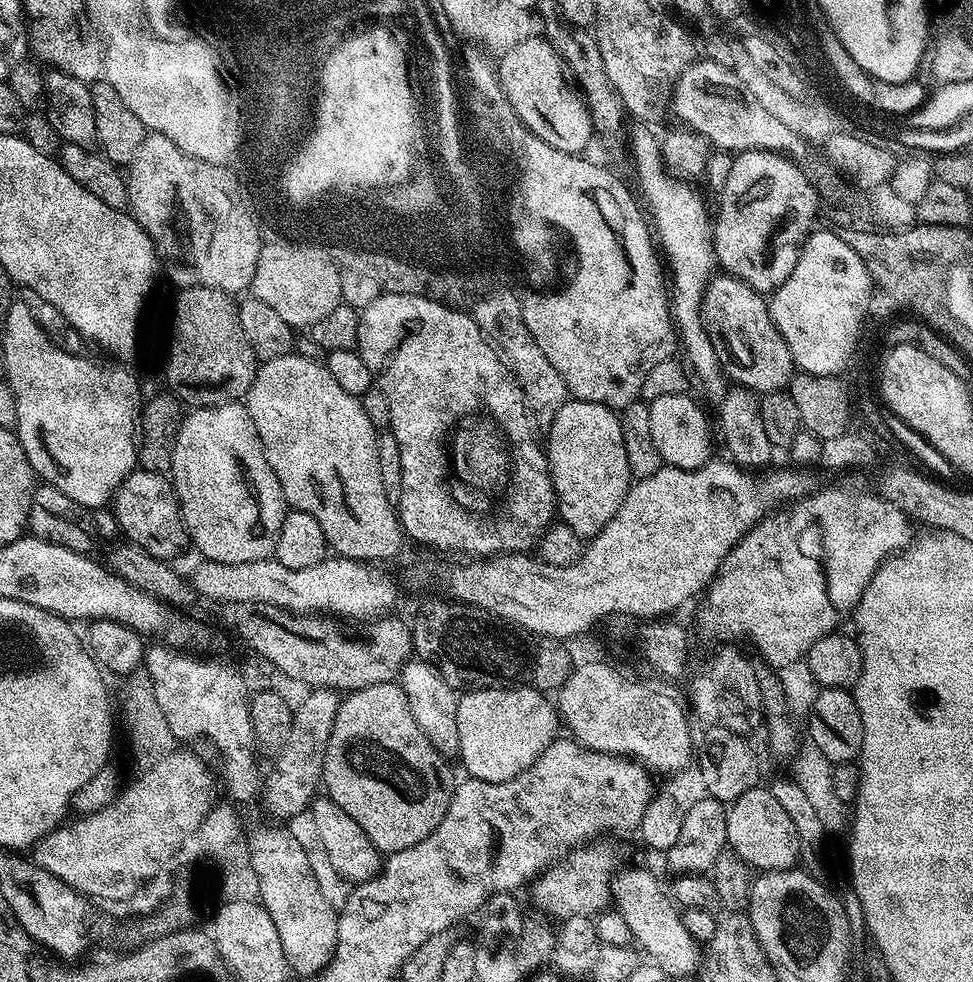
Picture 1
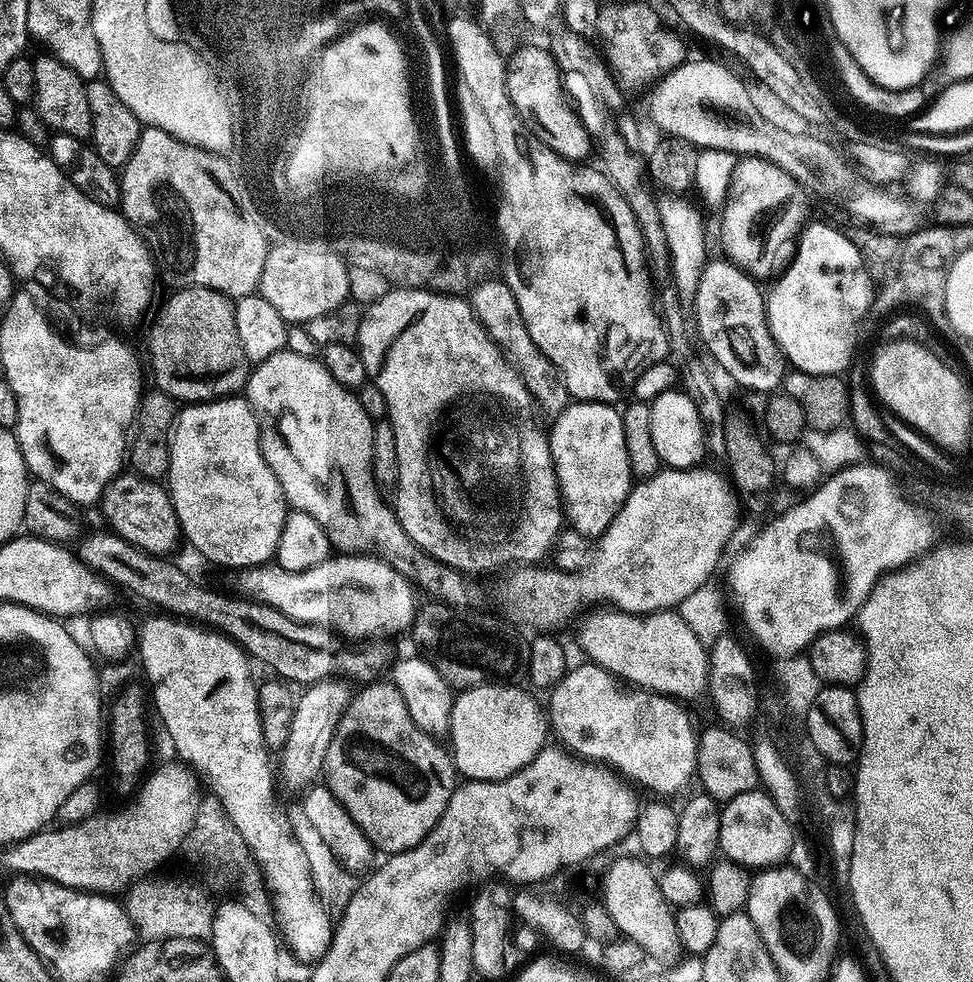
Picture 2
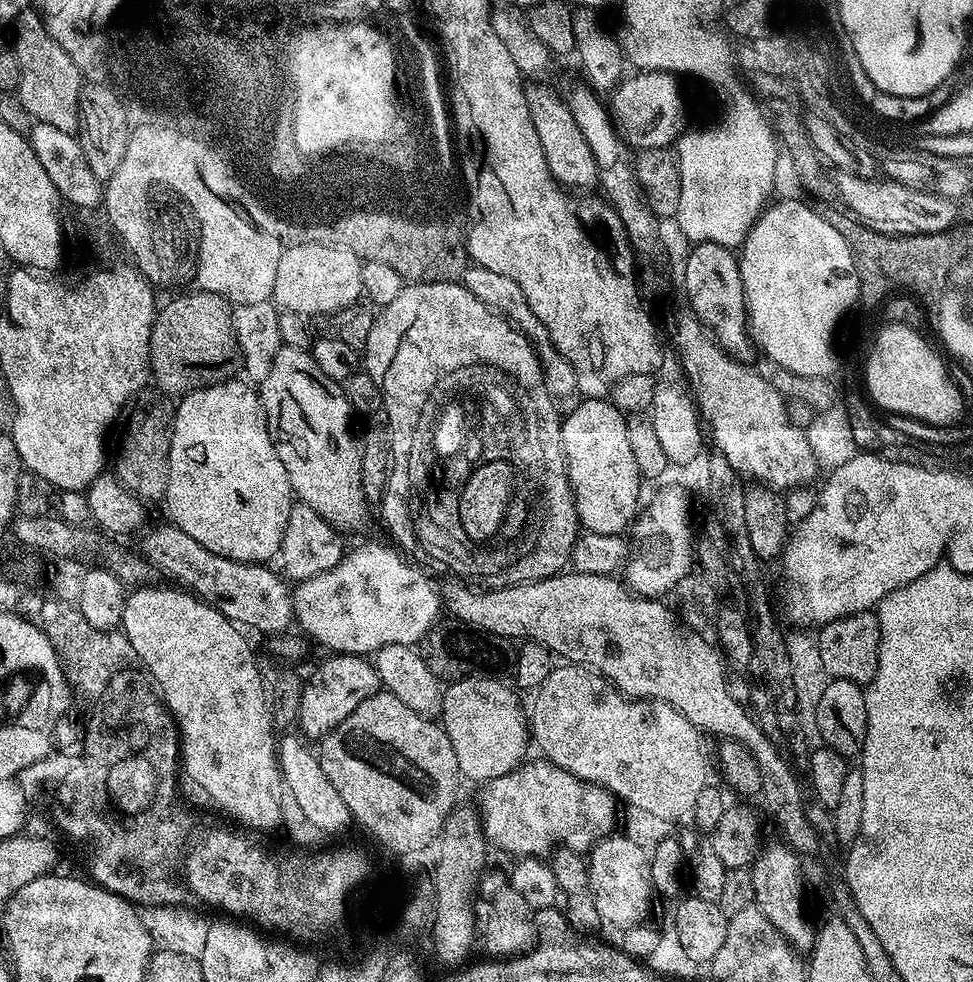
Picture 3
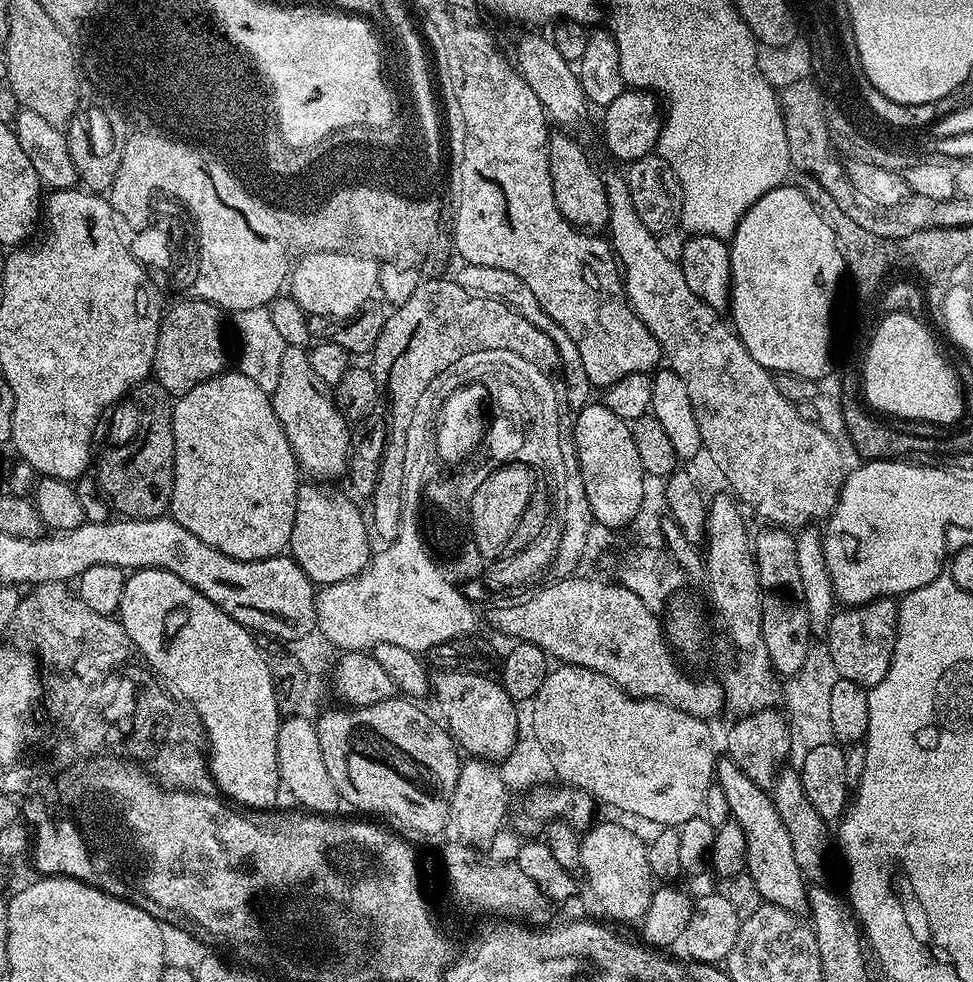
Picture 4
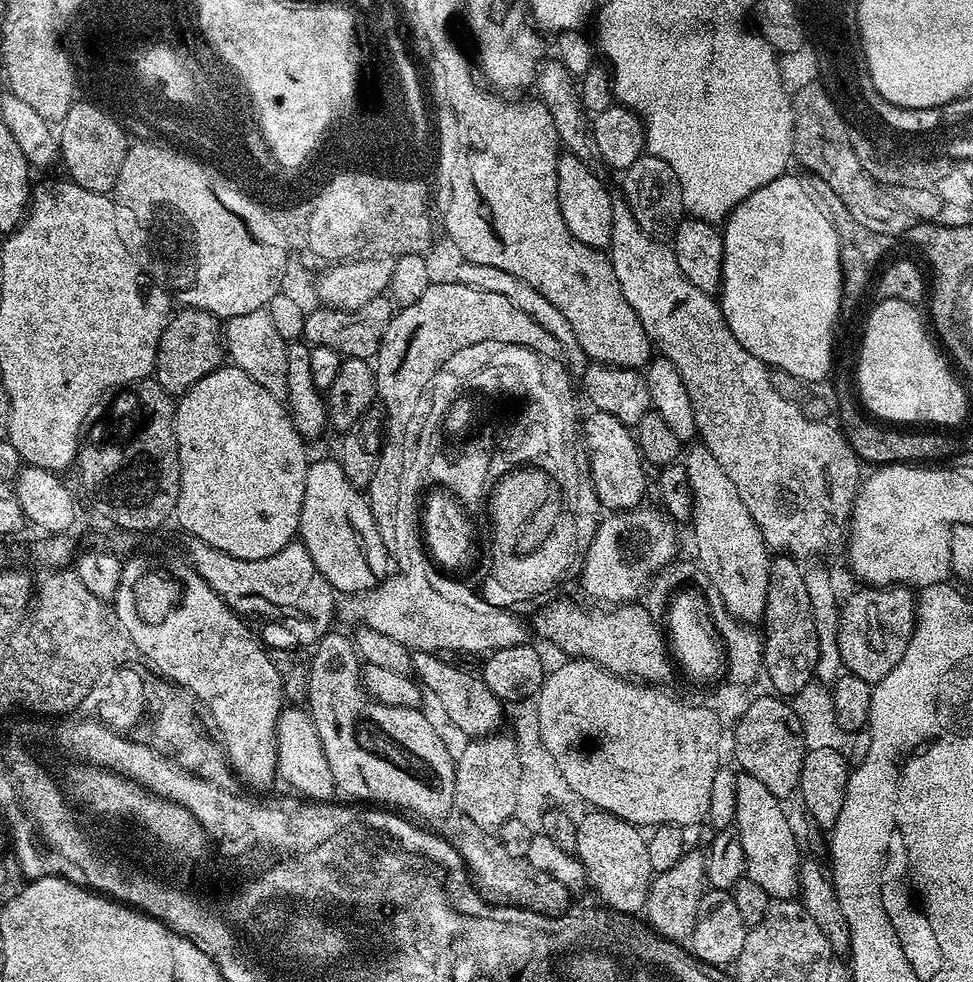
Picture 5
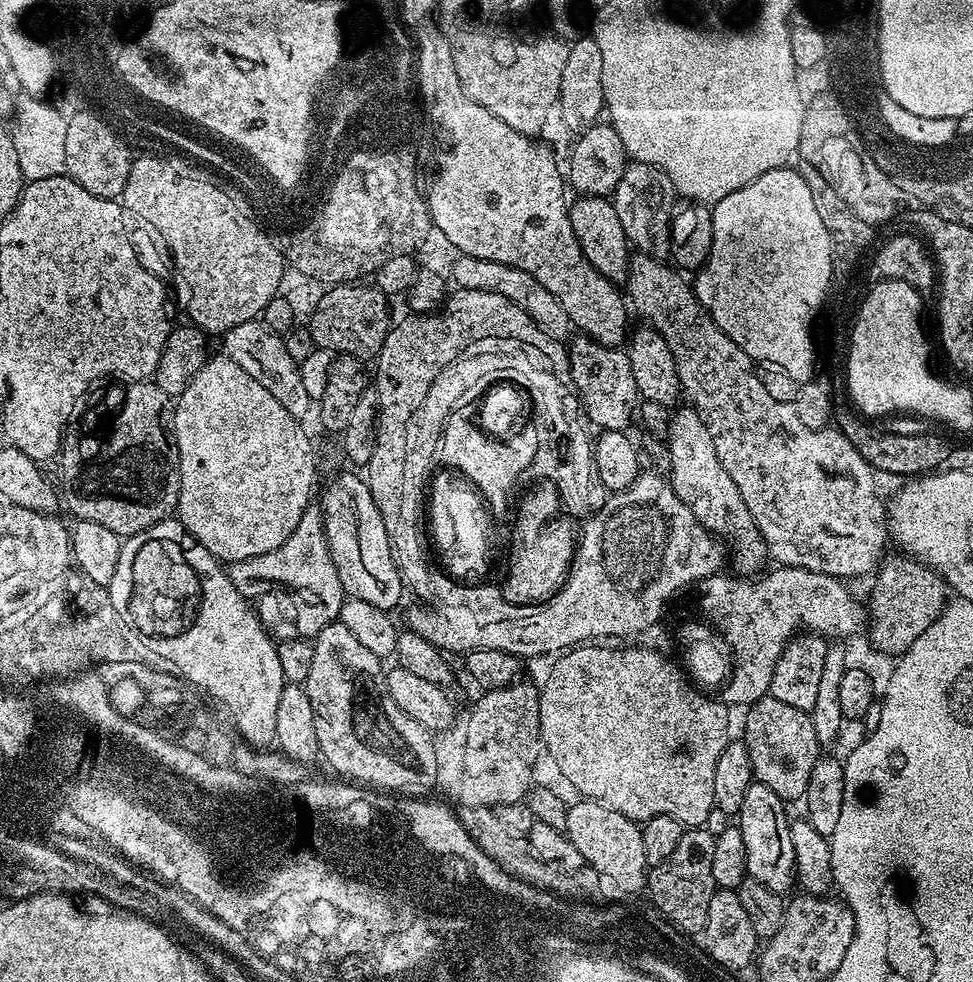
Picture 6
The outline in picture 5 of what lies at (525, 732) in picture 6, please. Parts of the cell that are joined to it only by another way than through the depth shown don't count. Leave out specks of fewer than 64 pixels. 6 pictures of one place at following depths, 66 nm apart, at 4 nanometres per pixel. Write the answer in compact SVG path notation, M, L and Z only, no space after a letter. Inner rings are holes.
M495 732L489 736L473 737L456 758L454 804L455 811L474 822L479 829L490 827L490 800L492 814L498 814L498 823L505 827L512 819L510 810L514 804L514 784L518 775L516 741L511 735Z

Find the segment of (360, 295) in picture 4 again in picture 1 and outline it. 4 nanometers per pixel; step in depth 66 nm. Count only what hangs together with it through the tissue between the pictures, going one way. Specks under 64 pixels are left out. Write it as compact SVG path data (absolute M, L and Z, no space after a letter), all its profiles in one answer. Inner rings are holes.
M265 244L260 250L250 292L266 302L266 306L278 310L278 315L294 330L304 330L318 322L318 318L326 318L326 314L339 305L336 297L341 290L336 269L319 253L287 245Z

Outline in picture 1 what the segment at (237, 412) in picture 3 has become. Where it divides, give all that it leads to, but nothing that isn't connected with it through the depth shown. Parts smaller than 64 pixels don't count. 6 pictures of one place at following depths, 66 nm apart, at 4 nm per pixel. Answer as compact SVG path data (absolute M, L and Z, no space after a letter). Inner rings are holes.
M229 402L215 406L200 406L195 410L189 411L186 423L184 423L184 432L180 435L180 445L176 451L176 479L172 483L180 503L180 513L184 519L184 528L188 532L191 547L193 549L196 547L201 552L201 557L204 560L213 560L214 562L254 562L255 560L267 560L275 553L276 539L282 530L282 522L286 515L284 491L280 489L280 483L270 466L270 462L266 462L260 439L256 433L256 427L250 418L247 407L243 403Z

